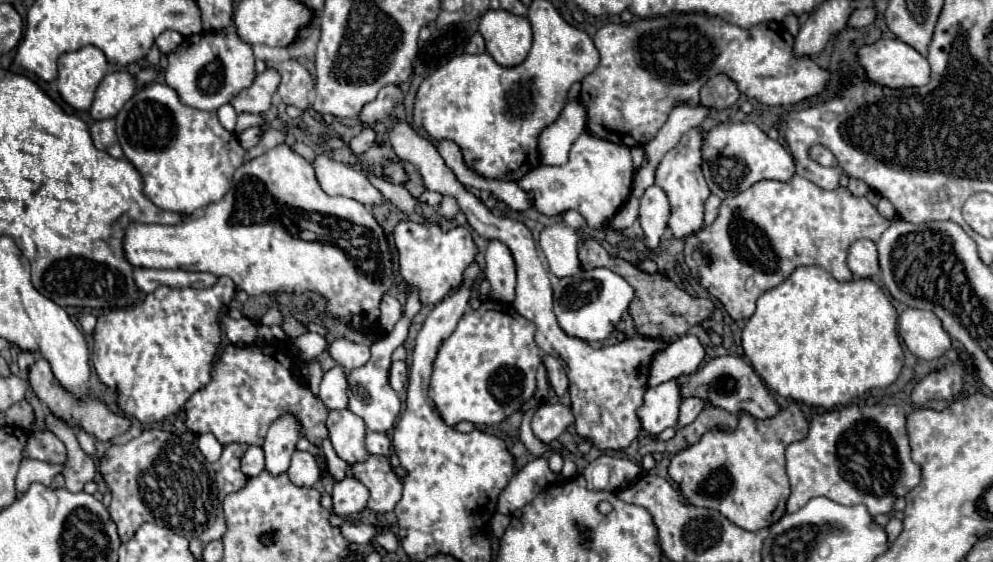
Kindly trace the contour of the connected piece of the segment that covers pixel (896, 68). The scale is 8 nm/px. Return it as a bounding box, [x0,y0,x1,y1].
[859,38,931,88]

